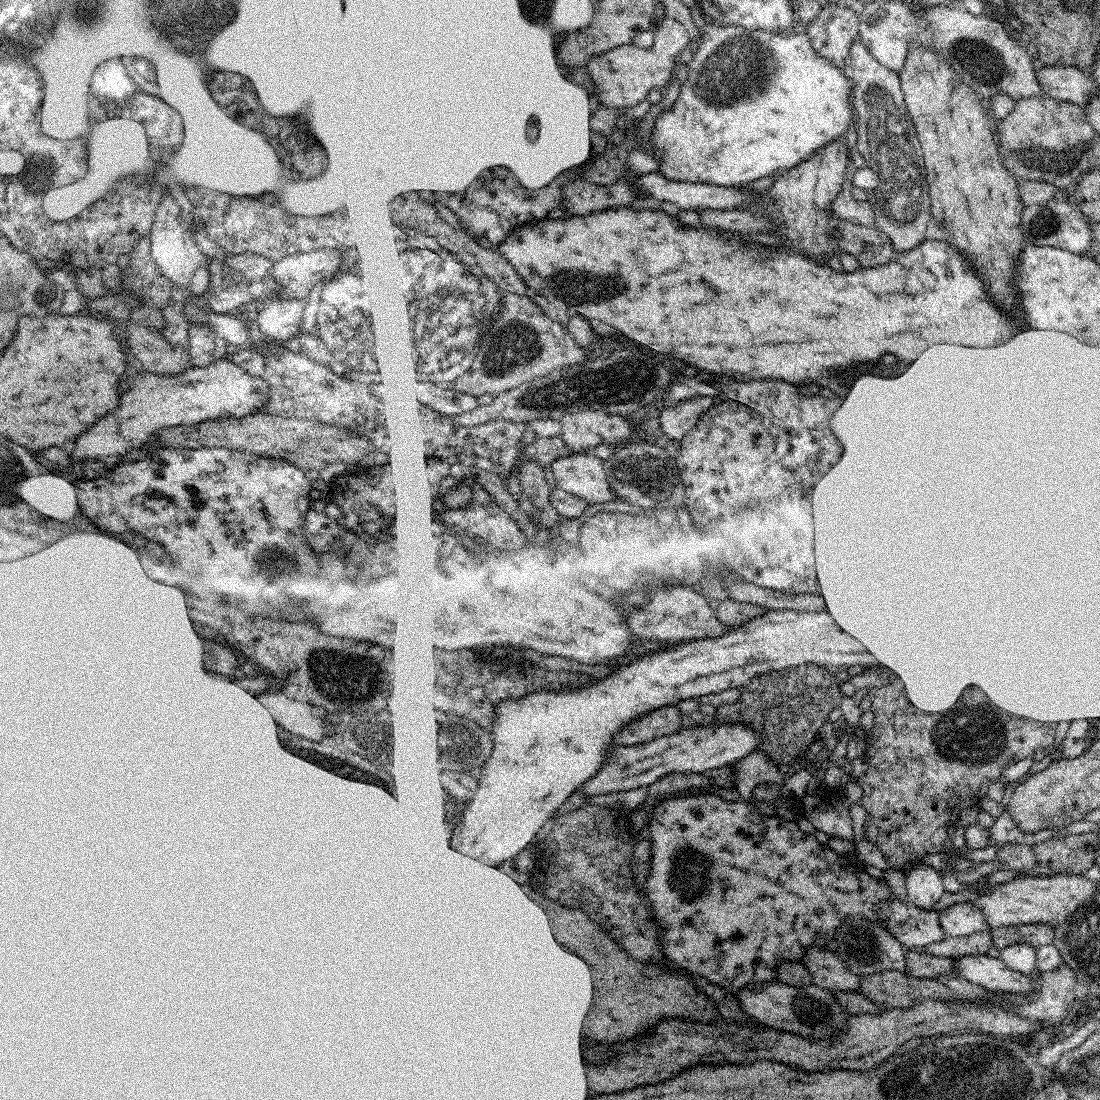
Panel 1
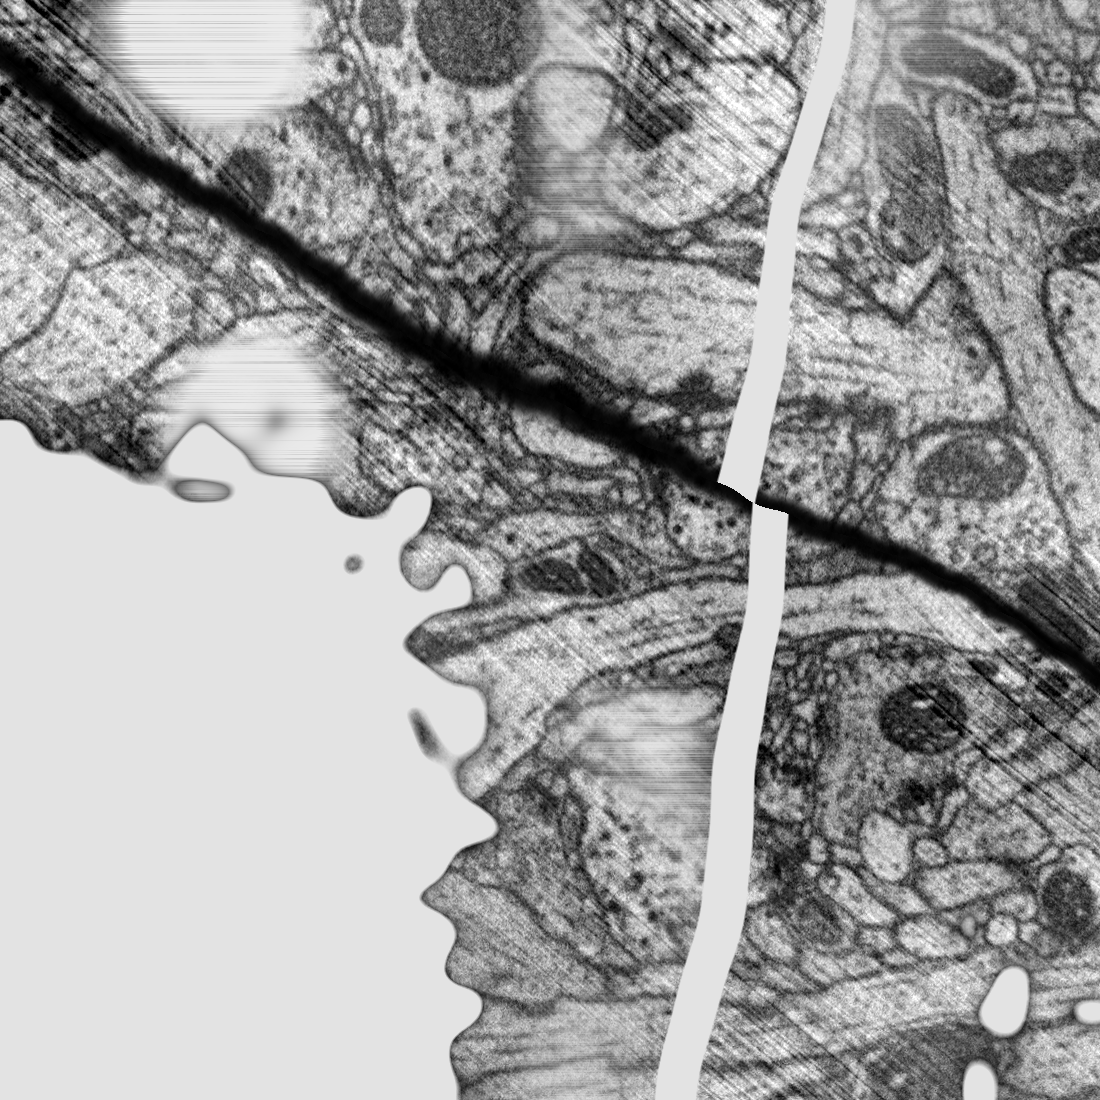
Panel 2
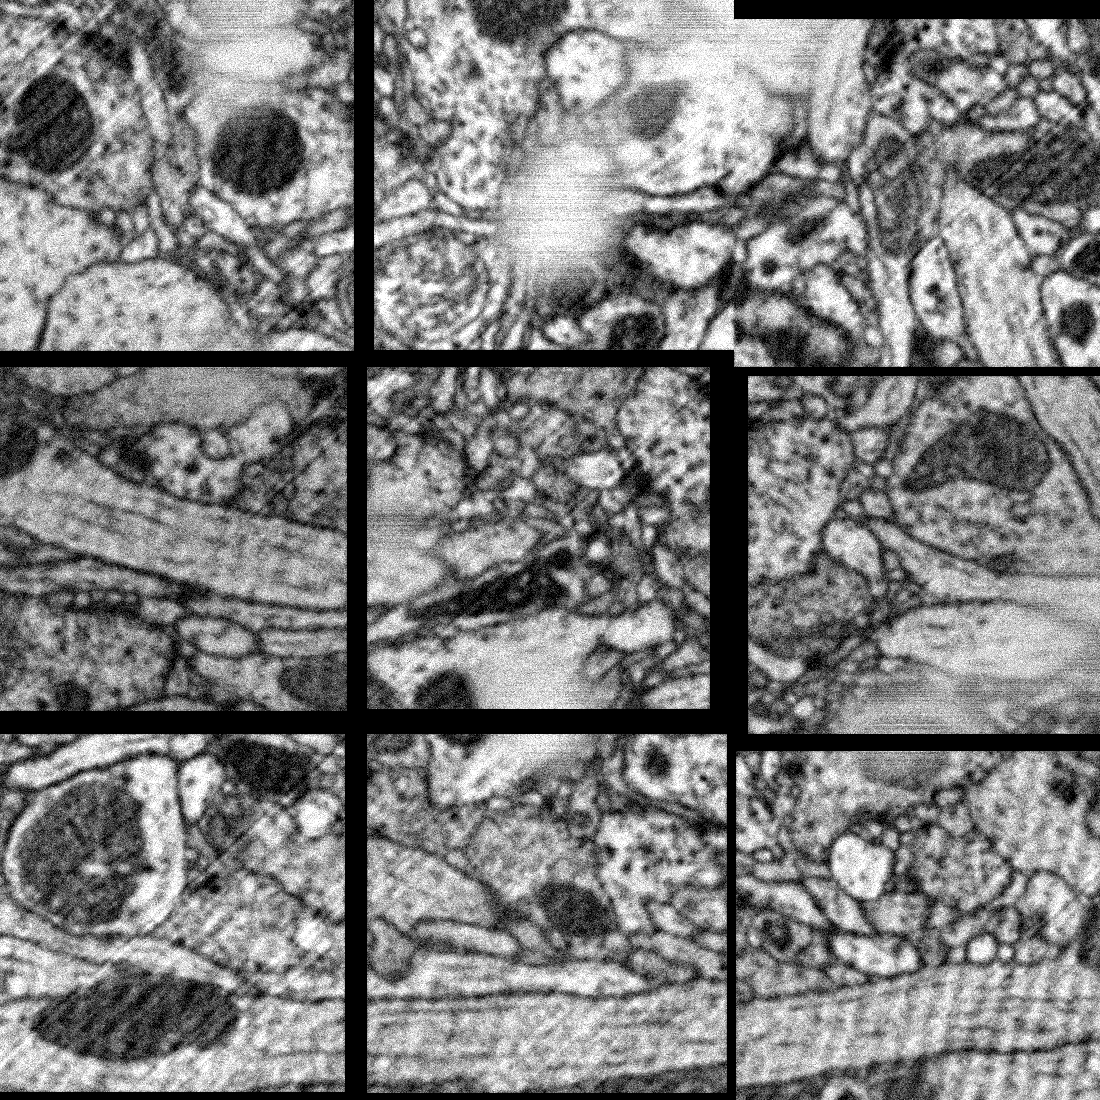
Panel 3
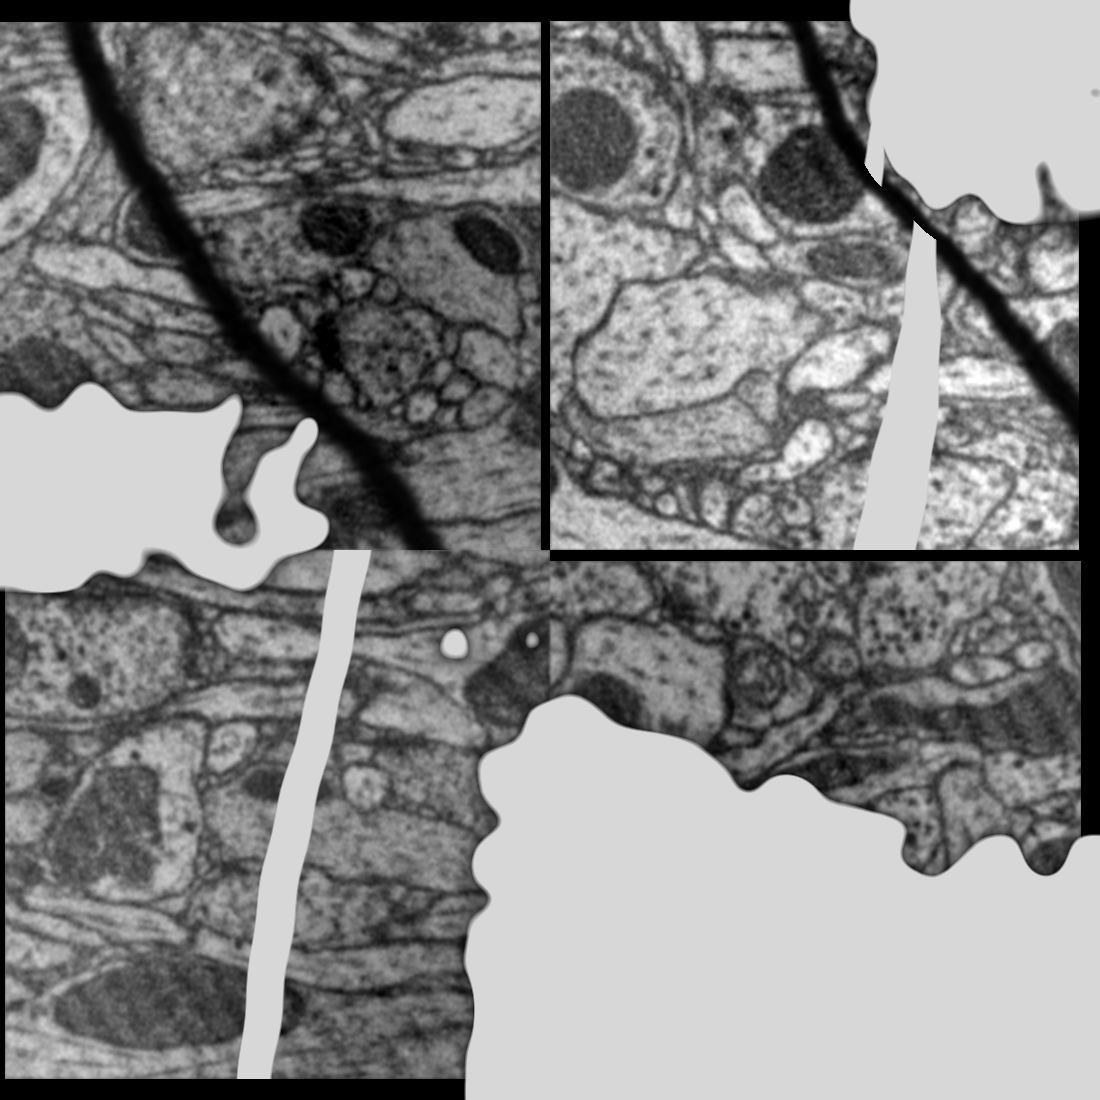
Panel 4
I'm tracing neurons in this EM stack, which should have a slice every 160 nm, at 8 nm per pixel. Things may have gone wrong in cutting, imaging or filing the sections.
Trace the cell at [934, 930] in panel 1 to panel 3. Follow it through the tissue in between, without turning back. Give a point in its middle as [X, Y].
[792, 899]

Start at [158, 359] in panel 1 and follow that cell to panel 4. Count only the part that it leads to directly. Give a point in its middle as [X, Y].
[758, 389]

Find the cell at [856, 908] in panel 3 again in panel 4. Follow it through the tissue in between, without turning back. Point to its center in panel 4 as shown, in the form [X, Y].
[98, 267]

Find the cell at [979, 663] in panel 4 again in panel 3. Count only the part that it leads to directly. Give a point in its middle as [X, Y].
[1023, 114]

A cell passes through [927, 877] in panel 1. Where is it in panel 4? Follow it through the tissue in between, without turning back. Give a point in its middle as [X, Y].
[281, 334]

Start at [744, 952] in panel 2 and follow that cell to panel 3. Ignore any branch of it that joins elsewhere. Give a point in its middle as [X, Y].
[666, 919]

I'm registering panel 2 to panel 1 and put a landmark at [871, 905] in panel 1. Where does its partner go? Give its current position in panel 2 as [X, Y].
[840, 891]

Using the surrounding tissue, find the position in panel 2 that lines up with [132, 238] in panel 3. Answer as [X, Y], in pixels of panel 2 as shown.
[153, 221]

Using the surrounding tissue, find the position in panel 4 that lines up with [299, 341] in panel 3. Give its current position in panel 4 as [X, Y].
[841, 361]

